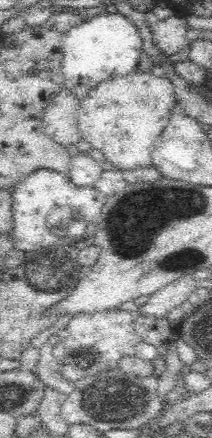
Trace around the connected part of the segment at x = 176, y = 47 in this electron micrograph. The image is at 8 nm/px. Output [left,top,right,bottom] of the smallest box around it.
[152,16,189,57]

